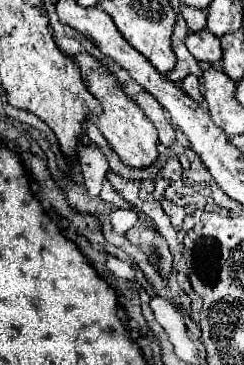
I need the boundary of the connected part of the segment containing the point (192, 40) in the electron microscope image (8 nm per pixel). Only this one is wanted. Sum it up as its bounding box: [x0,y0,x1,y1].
[186,29,222,63]

